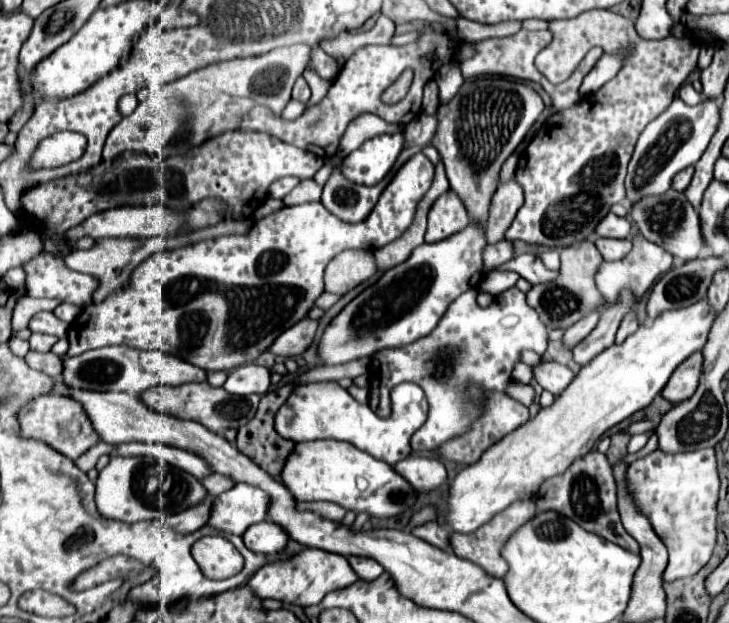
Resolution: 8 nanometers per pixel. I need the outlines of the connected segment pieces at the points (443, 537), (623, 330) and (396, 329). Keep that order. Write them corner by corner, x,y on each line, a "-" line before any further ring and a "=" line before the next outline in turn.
428,521
428,523
420,525
418,529
412,529
412,535
416,535
416,537
420,537
420,539
424,539
430,545
440,547
440,549
448,549
450,547
448,545
448,537
450,537
448,529
442,529
436,521
=
632,309
632,313
626,313
626,317
622,319
622,323
620,323
620,327
618,327
616,343
622,343
622,341
624,341
630,333
634,333
638,327
640,327
638,315
636,315
636,309
=
470,221
466,229
444,241
422,243
418,249
414,249
406,263
386,271
374,285
366,287
332,319
318,347
322,365
340,365
352,359
370,357
378,349
408,345
410,341
430,333
438,325
450,301
466,293
466,289
472,289
472,275
476,287
478,281
482,281
484,247
484,227
476,221

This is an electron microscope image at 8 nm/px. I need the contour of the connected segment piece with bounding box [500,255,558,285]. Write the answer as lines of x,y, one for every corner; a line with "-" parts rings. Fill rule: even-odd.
518,255
518,257
510,259
506,265
502,265
500,269
504,269
504,271
516,271
520,277
524,277
526,281
530,281
532,285
554,281
554,277
558,277
558,271
546,269
538,255

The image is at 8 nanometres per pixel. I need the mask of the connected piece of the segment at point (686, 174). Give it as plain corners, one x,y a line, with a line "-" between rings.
690,167
690,169
684,169
682,173
678,173
678,175
674,177
674,185
672,185
672,189
676,189
676,191
684,191
684,189
690,185
692,173
694,173
694,167

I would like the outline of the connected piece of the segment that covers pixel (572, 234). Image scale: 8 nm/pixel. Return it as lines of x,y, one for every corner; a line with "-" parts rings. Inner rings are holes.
616,29
616,31
628,33
626,37
622,37
622,35
620,35
620,37
614,37
614,39
620,43
620,45
616,45
616,47
622,47
622,43
626,43
626,41
634,45
632,55
626,59
626,63
624,63
624,67
620,69
620,73
618,73
614,79
610,79
606,85
602,85
598,91
594,91
594,93
590,93
590,95
584,95
584,97
578,101
578,105
574,105
574,109
566,109
566,113
554,113
554,115
550,115
550,117
546,119
546,123
542,125
542,129
534,135
532,143
530,143
530,145
524,149
524,153
520,155
518,169
516,169
516,181
518,181
518,185
524,189
524,205
520,207
520,211
518,211
518,215
516,215
516,219
514,219
514,223
512,223
510,229
506,231
506,239
512,239
512,241
522,239
522,241
526,241
526,243
544,245
544,247
570,247
570,245
578,245
580,241
588,239
588,237
594,233
594,229
596,229
596,225
600,223
600,219
606,217
606,213
610,211
610,207
612,207
614,203
622,203
622,201
626,199
626,189
624,189
626,165
628,165
628,161
630,161
630,157
632,157
632,151
634,151
634,145
636,145
638,135
642,133
642,129
644,129
652,119
656,119
656,117
662,113
662,109
666,109
666,107
672,103
672,99
676,97
678,87
688,79
690,71
696,69
700,45
698,45
692,37
684,37
684,39
666,37
666,39
654,39
654,41
650,41
650,39
640,39
634,29

